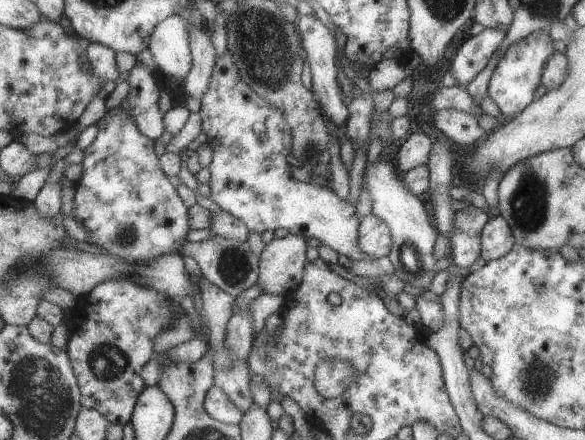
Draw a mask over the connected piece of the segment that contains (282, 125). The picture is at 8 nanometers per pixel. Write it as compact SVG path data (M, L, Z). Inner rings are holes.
M225 53L219 55L215 68L215 75L207 95L203 97L201 115L204 119L204 131L208 134L209 143L213 145L216 156L211 165L213 181L211 183L211 199L221 209L233 213L238 219L249 225L253 232L263 235L267 231L286 228L290 234L304 236L307 239L316 238L340 255L347 255L351 259L363 260L369 258L358 247L358 228L362 219L357 217L356 205L349 200L339 197L331 185L303 183L293 177L293 169L289 163L289 155L294 154L293 128L281 109L271 105L265 97L259 95L243 76L235 61L235 55Z

